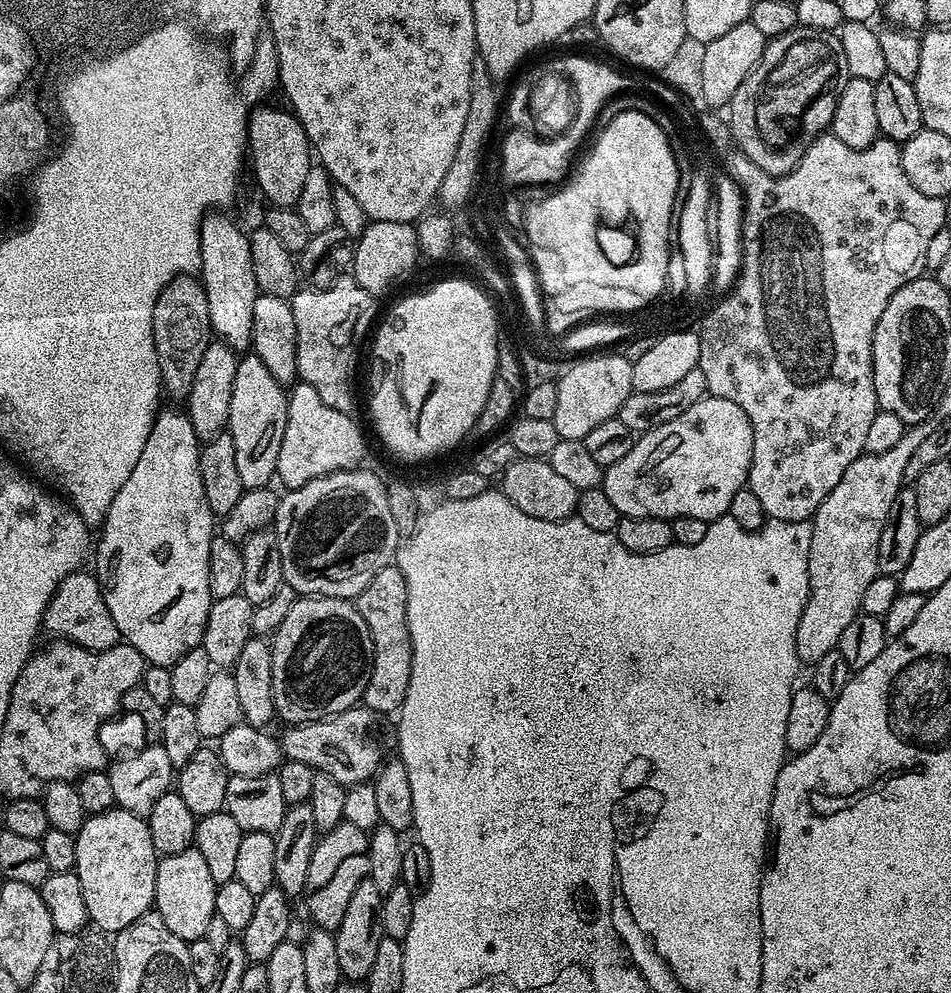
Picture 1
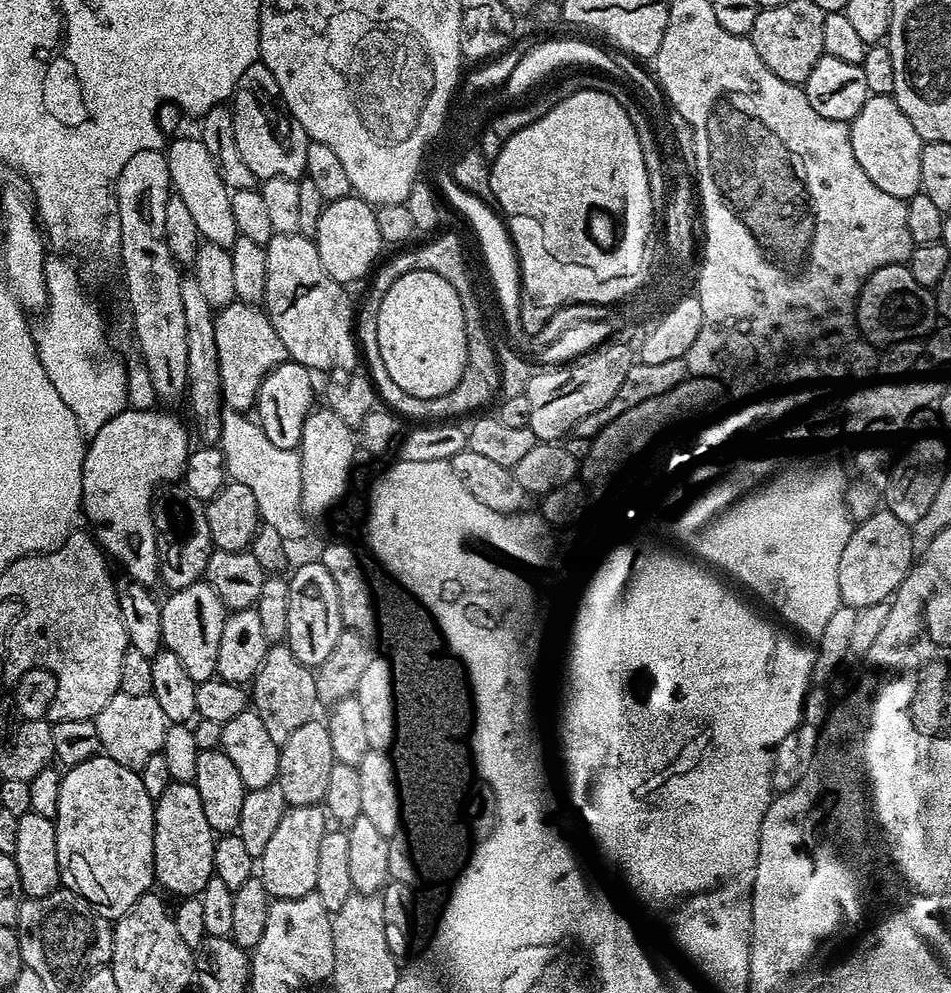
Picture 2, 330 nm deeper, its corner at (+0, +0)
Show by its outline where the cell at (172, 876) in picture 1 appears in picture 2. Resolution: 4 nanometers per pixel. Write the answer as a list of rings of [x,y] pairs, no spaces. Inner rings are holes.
[[[173,782],[168,789],[155,800],[154,814],[154,880],[168,892],[173,892],[176,898],[196,898],[206,886],[206,882],[214,879],[214,850],[217,837],[212,827],[206,822],[206,814],[202,811],[202,800],[198,798],[198,790],[192,782]]]

